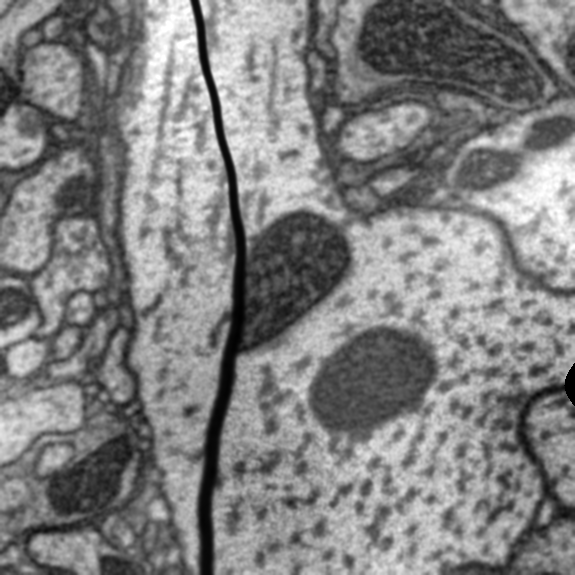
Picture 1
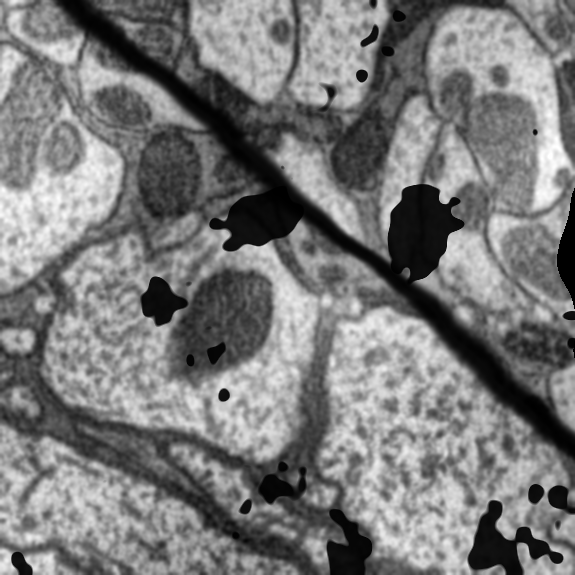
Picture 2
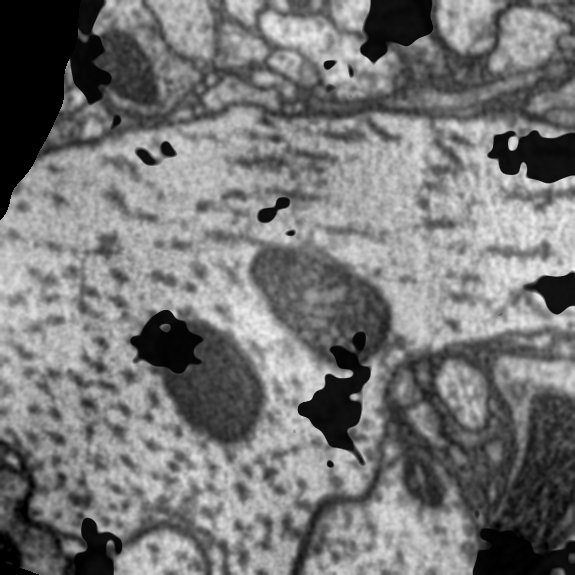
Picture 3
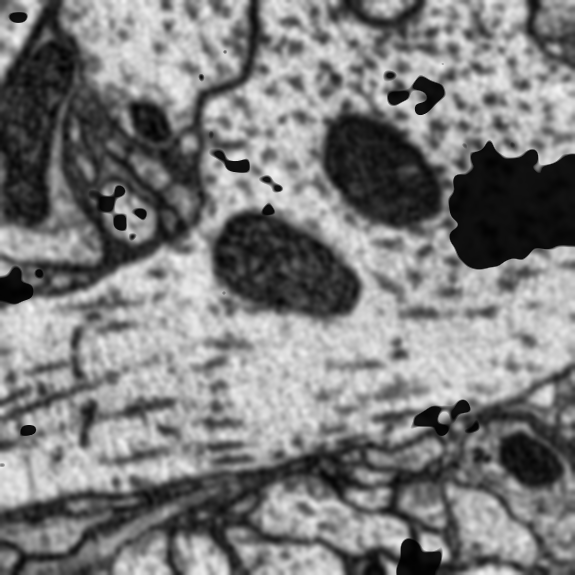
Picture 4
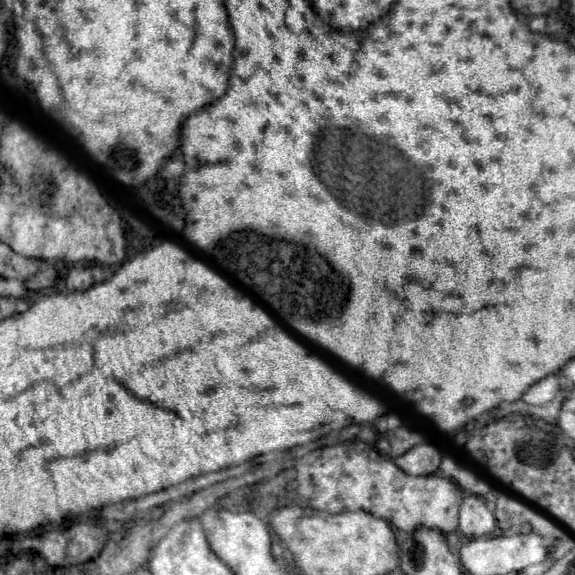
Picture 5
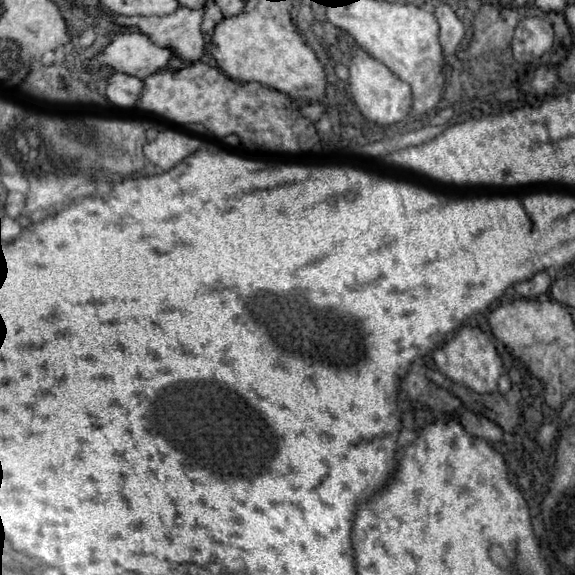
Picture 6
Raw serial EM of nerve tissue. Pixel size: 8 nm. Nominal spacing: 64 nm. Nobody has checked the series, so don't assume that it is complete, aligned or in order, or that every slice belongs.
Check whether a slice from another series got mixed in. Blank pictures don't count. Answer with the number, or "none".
2

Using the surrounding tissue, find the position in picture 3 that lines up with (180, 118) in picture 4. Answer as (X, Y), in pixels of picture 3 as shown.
(389, 472)

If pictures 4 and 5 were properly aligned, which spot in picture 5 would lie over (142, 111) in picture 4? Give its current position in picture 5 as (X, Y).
(110, 145)

